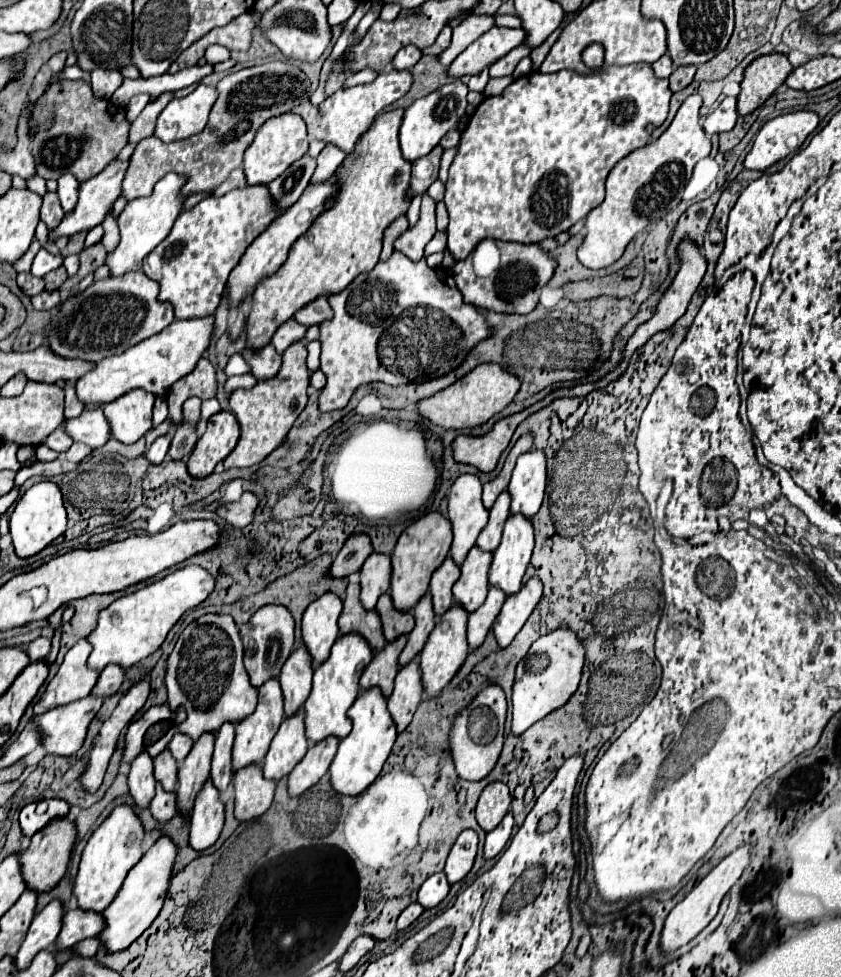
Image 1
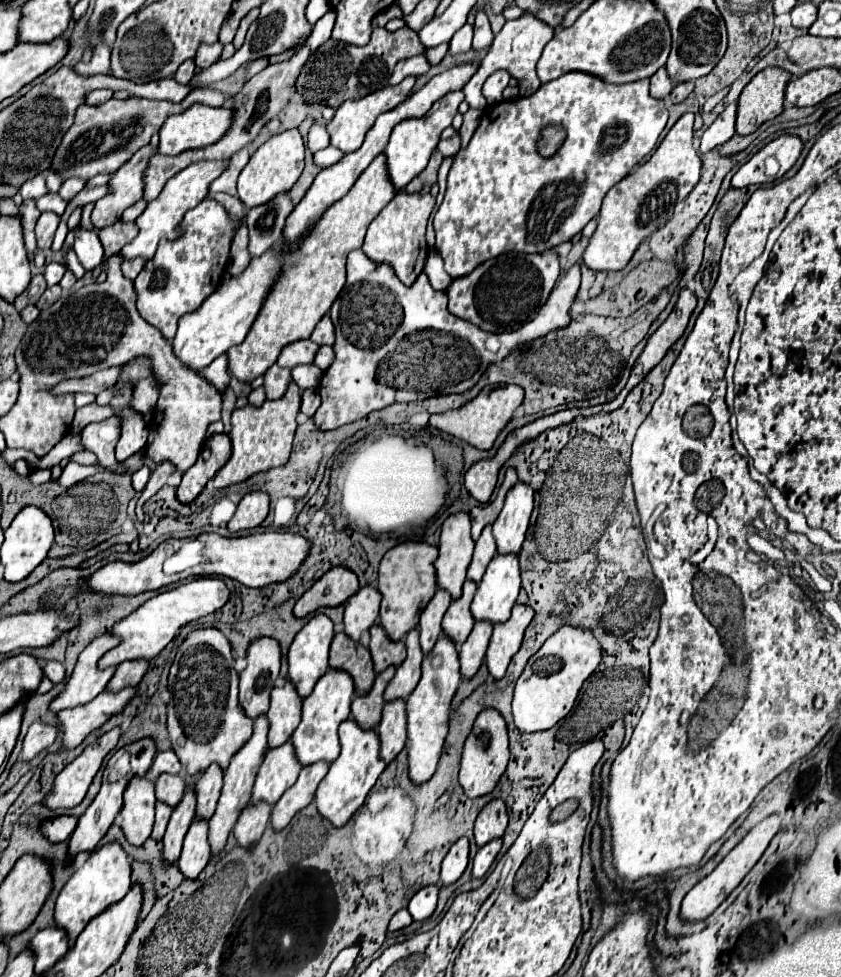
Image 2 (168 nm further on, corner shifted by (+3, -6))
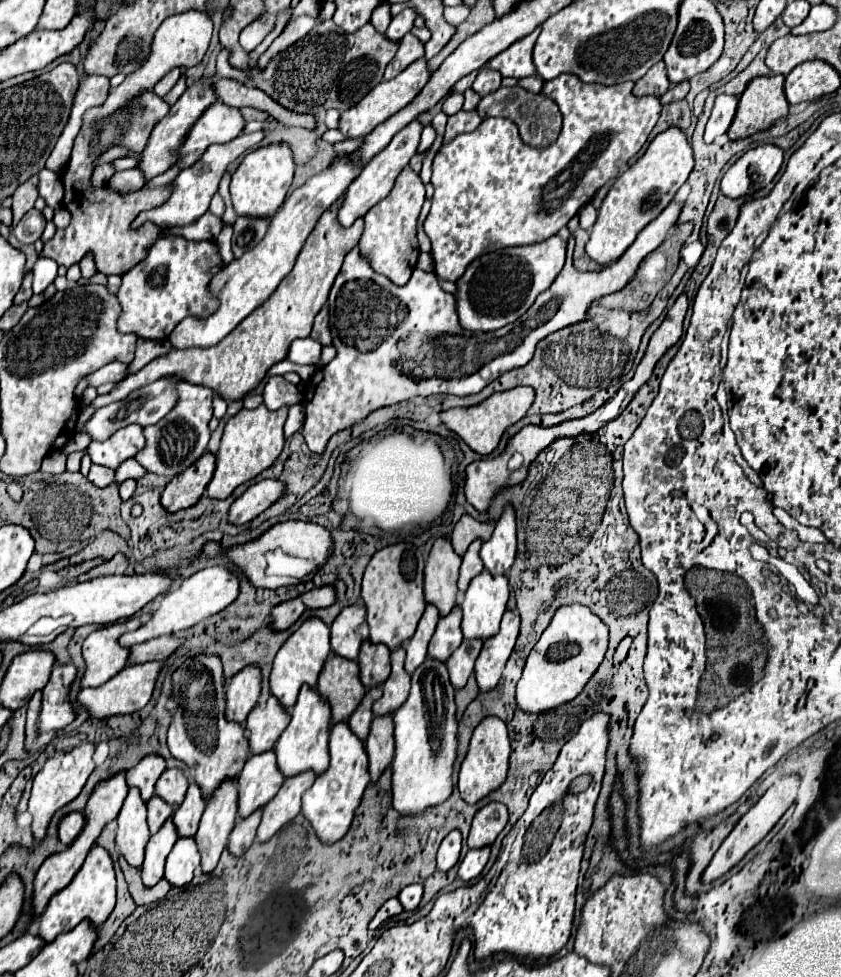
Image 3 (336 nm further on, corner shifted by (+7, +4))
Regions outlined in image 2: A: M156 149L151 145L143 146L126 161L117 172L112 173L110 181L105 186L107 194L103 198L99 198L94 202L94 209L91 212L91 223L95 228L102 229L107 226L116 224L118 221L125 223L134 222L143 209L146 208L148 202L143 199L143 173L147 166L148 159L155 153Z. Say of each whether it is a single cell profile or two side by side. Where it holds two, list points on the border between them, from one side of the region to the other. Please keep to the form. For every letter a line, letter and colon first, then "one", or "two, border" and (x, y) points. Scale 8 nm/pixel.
A: two, border (142, 199), (140, 198), (132, 203), (121, 214), (121, 220)

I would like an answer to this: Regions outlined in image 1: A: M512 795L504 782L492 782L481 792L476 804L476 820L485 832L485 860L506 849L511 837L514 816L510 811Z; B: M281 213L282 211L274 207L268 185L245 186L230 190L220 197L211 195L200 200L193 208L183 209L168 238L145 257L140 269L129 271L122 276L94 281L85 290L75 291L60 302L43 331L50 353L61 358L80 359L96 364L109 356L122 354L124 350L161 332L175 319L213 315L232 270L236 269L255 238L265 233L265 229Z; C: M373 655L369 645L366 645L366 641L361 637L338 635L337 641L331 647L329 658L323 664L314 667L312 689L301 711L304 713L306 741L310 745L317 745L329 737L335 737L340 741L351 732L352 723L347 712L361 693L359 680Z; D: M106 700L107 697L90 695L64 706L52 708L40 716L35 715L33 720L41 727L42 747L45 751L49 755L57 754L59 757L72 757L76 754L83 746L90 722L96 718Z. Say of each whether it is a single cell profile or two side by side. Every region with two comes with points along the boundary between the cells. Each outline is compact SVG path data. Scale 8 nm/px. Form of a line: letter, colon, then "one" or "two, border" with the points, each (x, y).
A: two, border (510, 811), (499, 823), (487, 833)
B: two, border (142, 268), (142, 271), (157, 284), (156, 298), (167, 303), (176, 318)
C: one
D: one

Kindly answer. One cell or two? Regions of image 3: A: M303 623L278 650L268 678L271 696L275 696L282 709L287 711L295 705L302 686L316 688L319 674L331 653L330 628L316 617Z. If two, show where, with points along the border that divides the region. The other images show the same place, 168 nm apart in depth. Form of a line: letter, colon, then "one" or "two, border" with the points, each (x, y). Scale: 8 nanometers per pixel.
A: one

